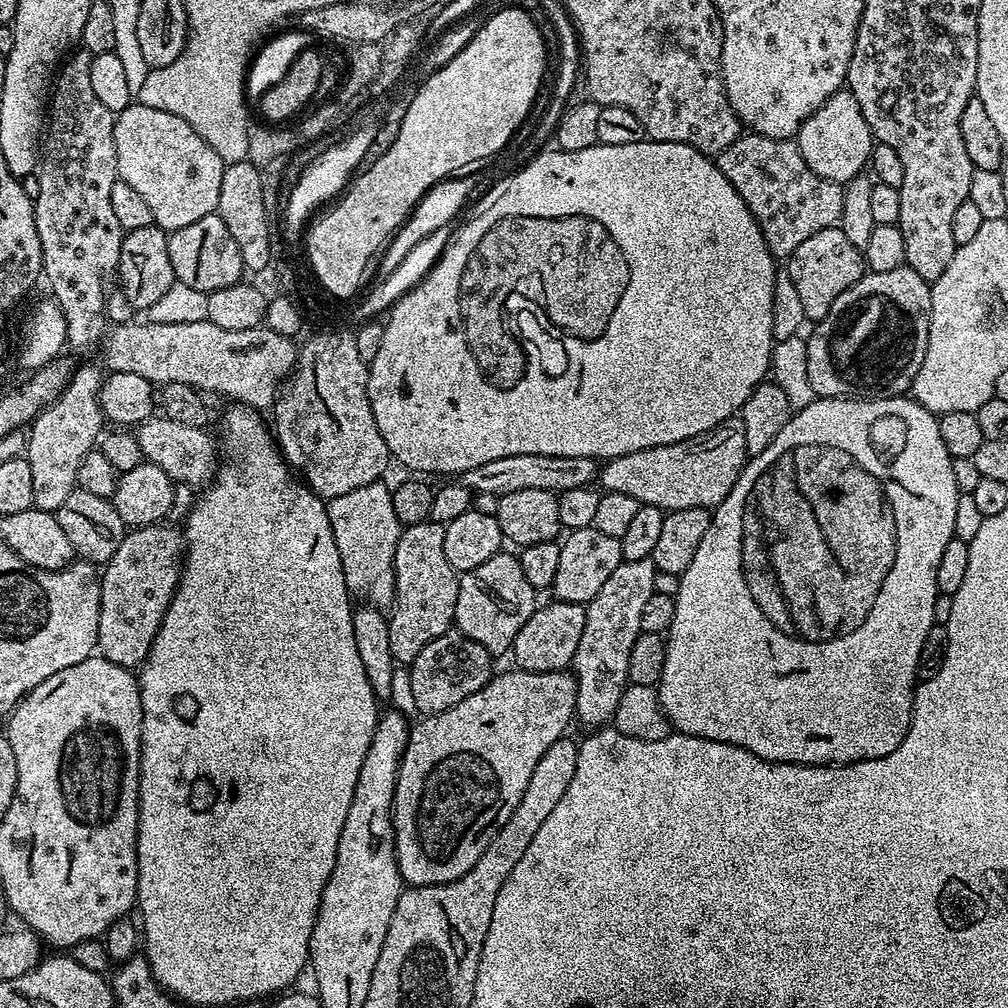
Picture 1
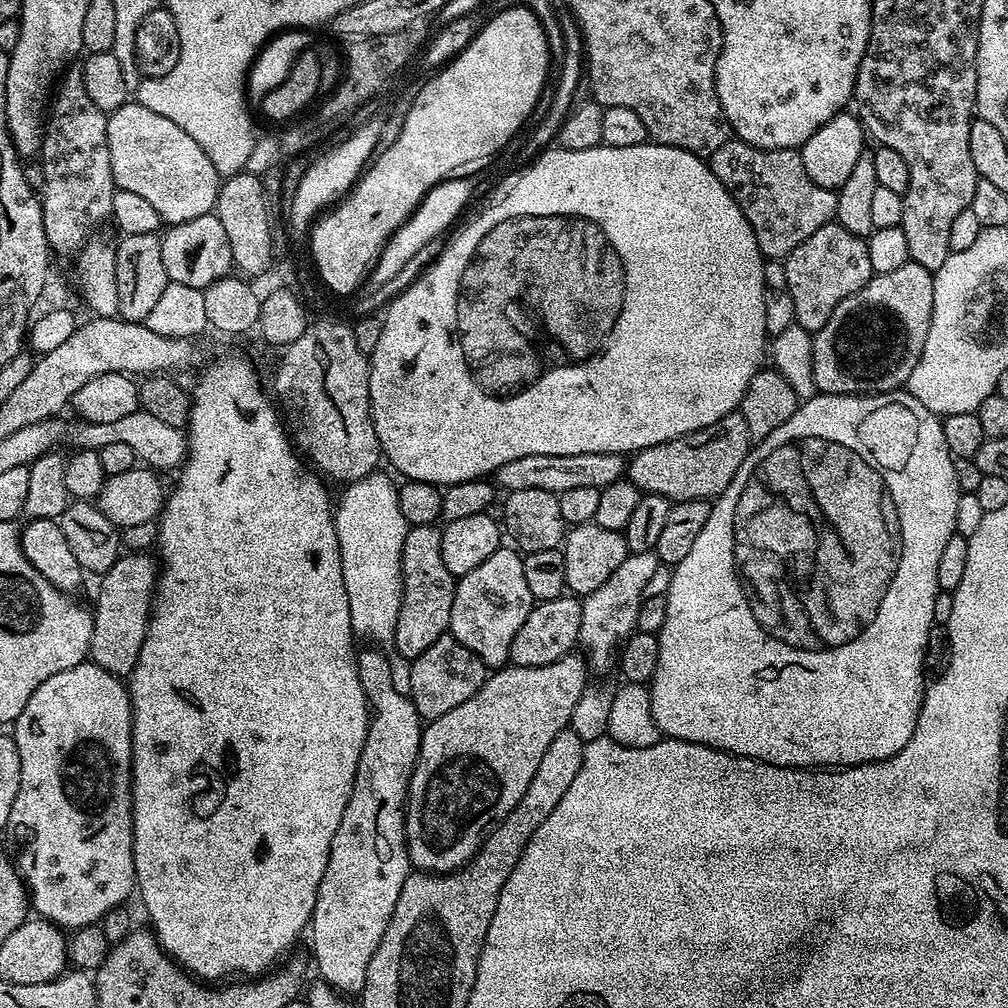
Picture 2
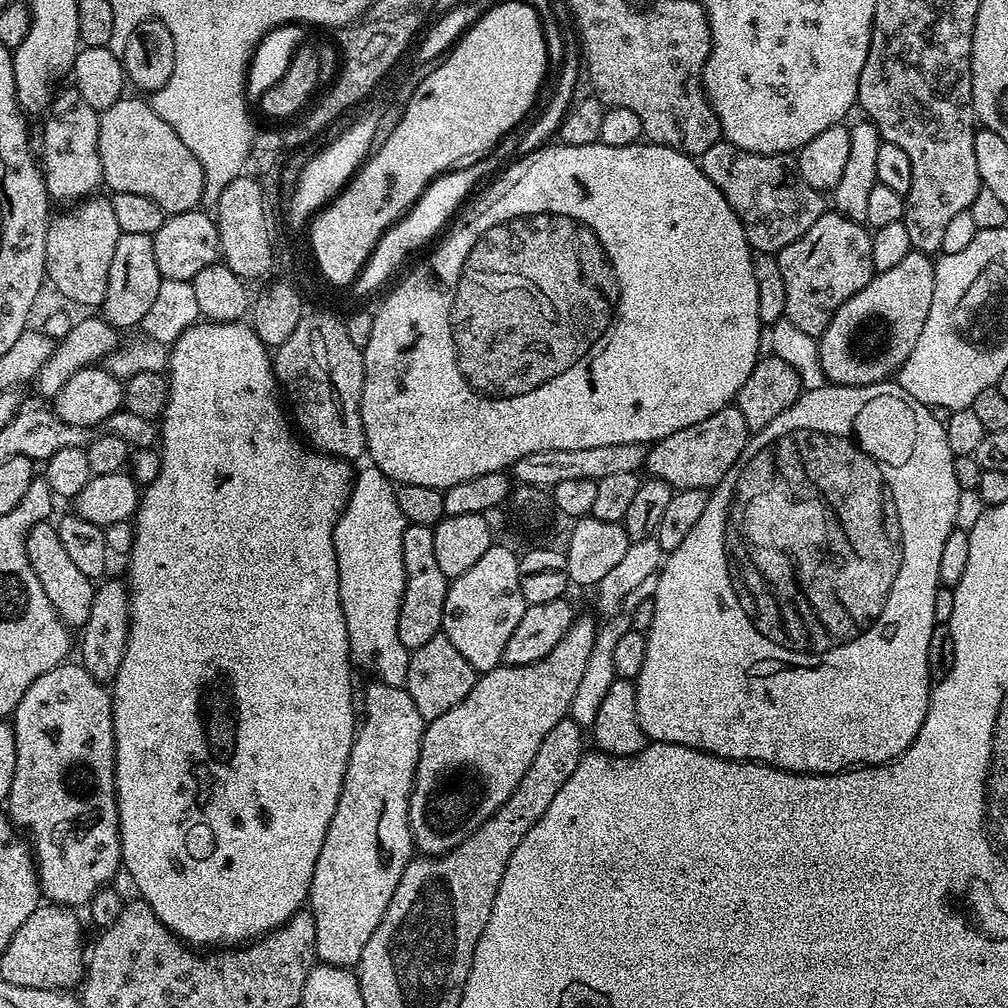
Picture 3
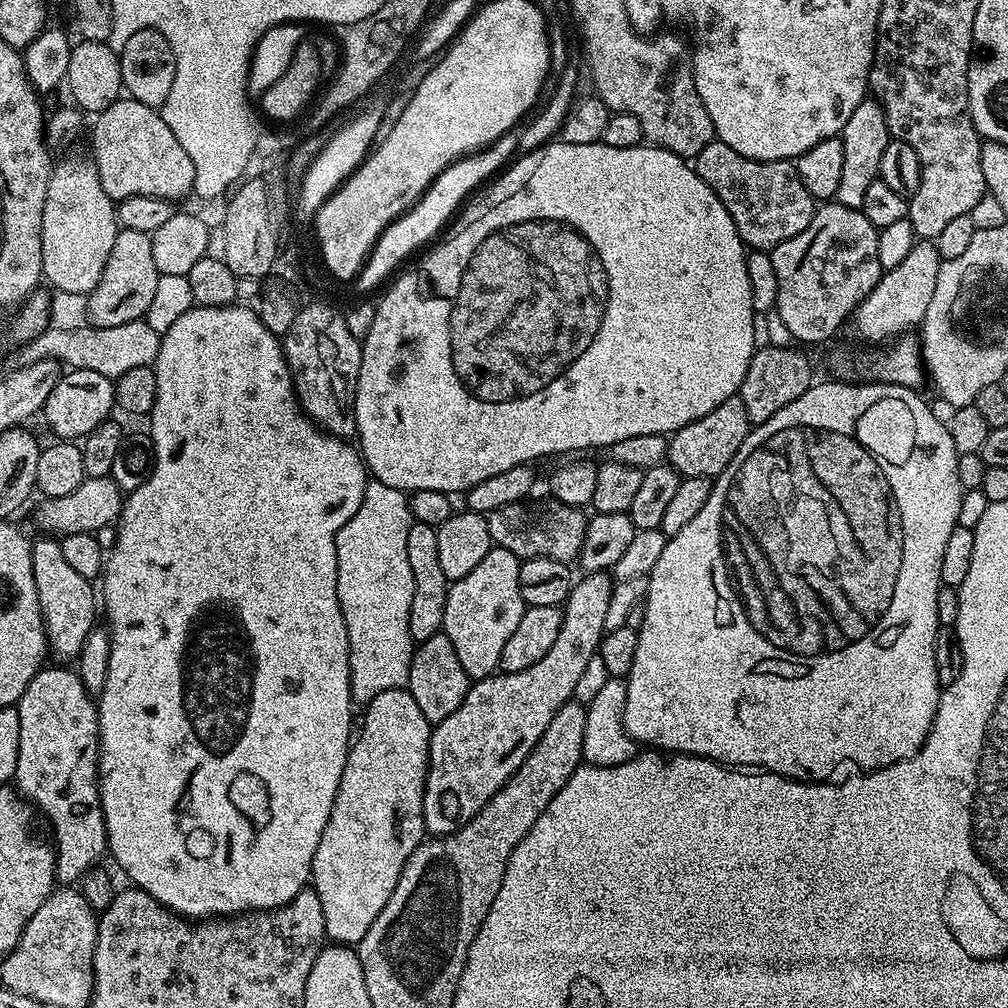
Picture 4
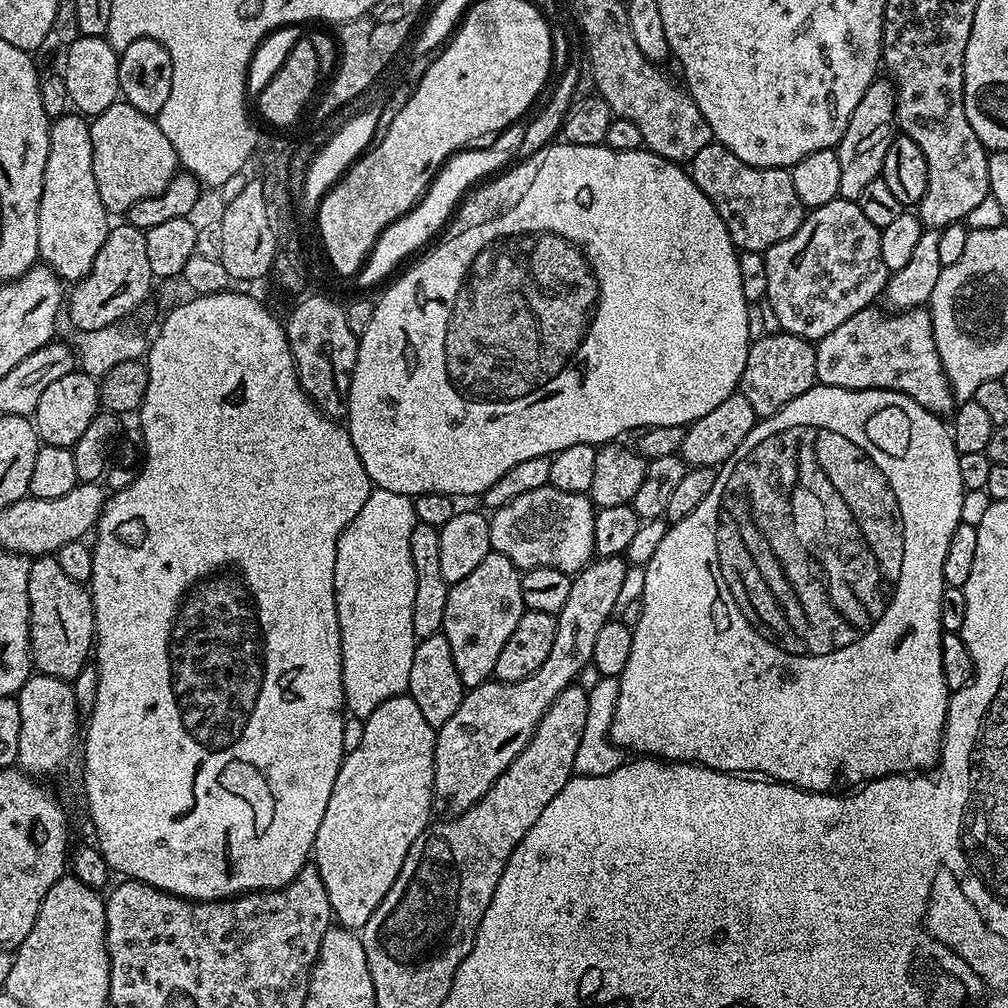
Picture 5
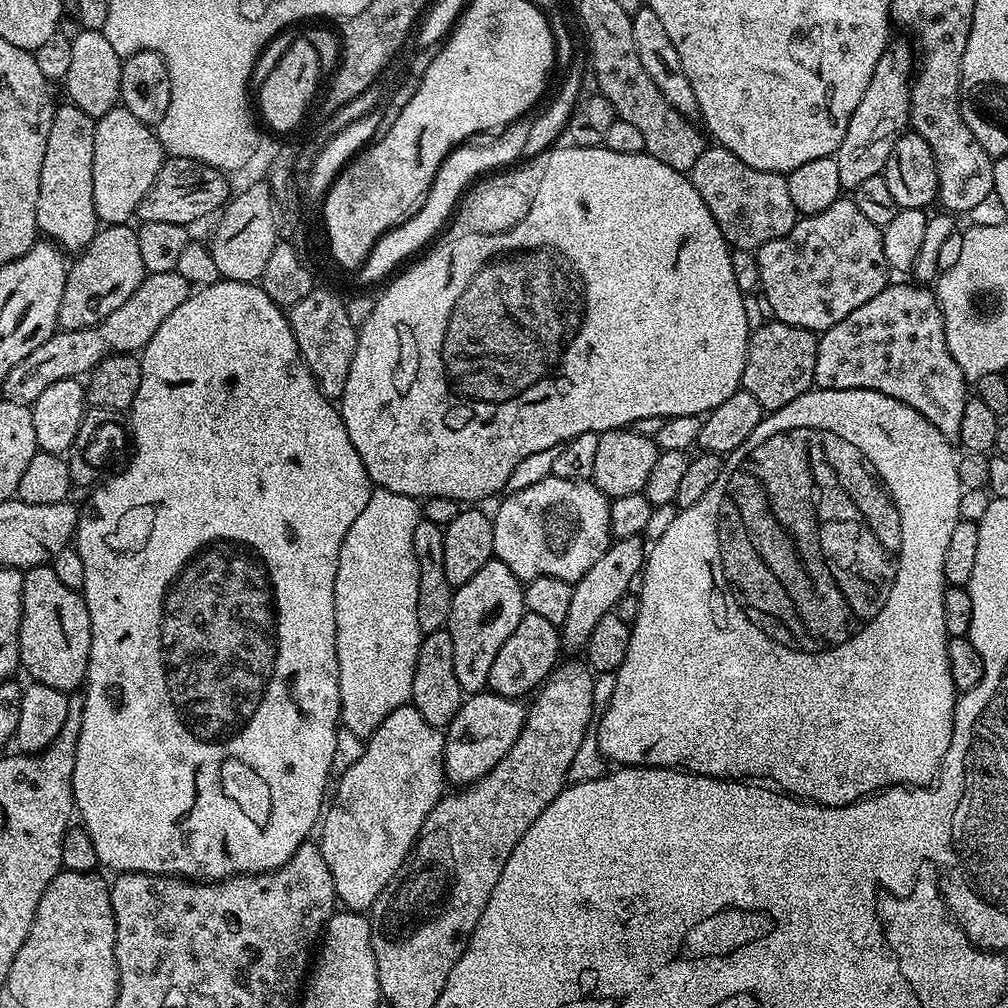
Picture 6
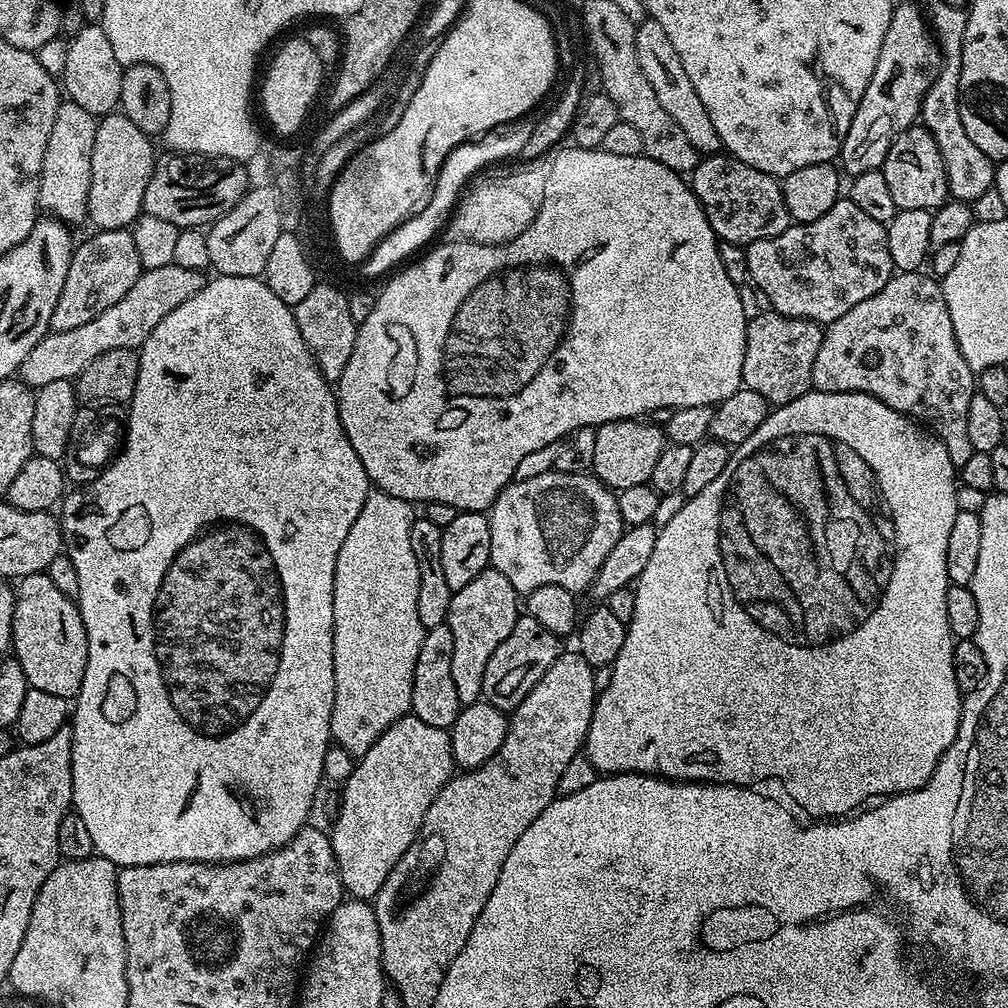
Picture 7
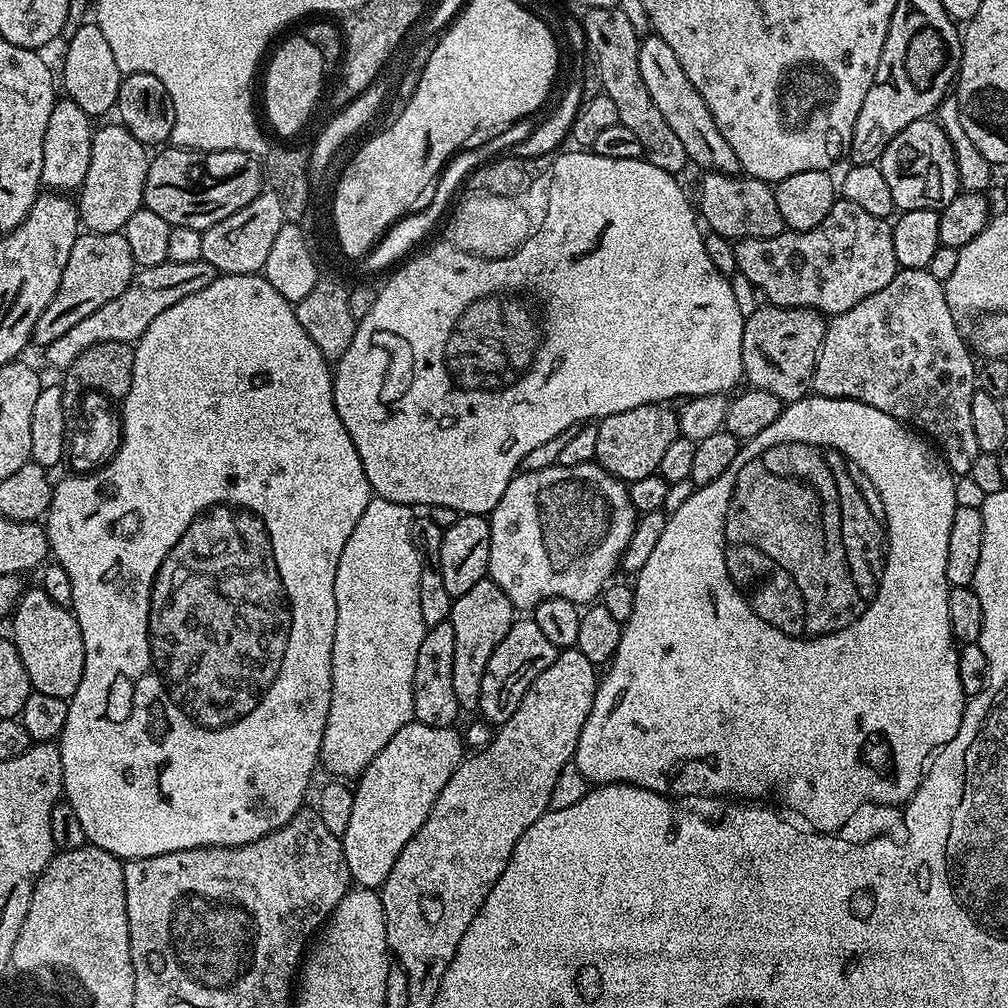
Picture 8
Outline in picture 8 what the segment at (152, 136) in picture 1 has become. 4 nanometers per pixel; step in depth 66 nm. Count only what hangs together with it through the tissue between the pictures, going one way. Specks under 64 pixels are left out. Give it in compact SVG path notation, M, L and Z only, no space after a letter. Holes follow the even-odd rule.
M113 122L105 128L97 127L92 134L90 146L90 170L86 170L86 178L78 190L78 211L80 223L89 232L98 234L110 234L119 232L130 222L130 214L134 214L144 203L144 187L146 186L146 174L148 173L149 149L130 130L126 130L123 124Z

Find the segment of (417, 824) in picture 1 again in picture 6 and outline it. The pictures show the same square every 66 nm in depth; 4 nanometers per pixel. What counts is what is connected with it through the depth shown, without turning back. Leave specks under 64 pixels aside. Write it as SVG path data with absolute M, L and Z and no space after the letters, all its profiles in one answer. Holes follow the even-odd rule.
M631 536L621 540L613 539L608 545L606 554L582 574L580 580L572 584L570 594L570 611L566 613L566 622L559 625L560 647L565 653L583 653L590 642L590 636L594 626L601 621L602 616L615 609L616 603L623 597L629 595L630 578L634 574L642 572L646 559L646 544L640 536ZM491 690L477 692L461 703L458 714L444 732L444 774L452 786L467 786L481 780L518 742L526 708L520 700L505 700Z

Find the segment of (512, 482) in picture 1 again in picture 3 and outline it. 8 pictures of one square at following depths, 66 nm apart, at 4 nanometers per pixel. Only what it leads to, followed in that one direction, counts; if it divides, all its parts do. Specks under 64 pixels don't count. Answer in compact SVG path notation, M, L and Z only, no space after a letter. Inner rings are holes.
M618 442L614 446L586 446L586 450L538 450L538 454L526 454L522 458L518 458L518 462L510 469L510 475L517 485L532 485L551 490L558 482L566 482L570 478L590 478L597 481L602 478L610 478L614 474L639 473L645 464L645 445L634 442Z

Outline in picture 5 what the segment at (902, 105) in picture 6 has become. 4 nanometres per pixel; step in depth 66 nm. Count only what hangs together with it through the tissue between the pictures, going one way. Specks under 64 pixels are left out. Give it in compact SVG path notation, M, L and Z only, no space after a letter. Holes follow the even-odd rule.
M877 78L872 81L866 94L862 94L862 102L858 102L854 114L850 114L846 134L842 134L839 144L835 147L838 166L842 170L842 178L838 182L839 199L859 201L866 185L881 179L886 162L886 150L890 150L897 135L895 87L891 79Z

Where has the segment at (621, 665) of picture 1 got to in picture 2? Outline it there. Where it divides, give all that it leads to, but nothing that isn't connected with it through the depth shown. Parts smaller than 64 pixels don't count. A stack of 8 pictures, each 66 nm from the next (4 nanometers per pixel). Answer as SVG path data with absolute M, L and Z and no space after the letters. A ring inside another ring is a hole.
M648 548L633 551L618 564L614 573L598 582L598 586L585 588L579 593L580 623L585 629L588 627L594 635L604 636L604 650L609 656L615 653L617 646L629 633L635 631L634 621L638 604L645 595L646 584L659 565L660 558L655 551Z

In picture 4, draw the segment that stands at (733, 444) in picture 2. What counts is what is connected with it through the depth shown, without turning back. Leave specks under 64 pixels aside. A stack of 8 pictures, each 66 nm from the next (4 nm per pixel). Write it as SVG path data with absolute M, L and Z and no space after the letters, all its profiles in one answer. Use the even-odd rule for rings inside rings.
M739 395L726 398L722 406L714 406L710 414L682 426L677 432L671 433L668 442L667 463L672 465L681 477L693 476L715 478L726 470L730 458L738 454L738 446L747 438L750 421L746 414L746 406L740 401Z

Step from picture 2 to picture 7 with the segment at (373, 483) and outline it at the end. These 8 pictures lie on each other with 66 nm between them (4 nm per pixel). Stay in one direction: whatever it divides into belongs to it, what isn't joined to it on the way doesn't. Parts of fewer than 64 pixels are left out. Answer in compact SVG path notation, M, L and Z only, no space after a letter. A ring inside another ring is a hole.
M379 490L369 491L342 550L338 550L338 562L334 566L334 710L332 711L332 740L340 743L352 758L359 758L378 742L378 738L394 722L398 722L412 710L412 683L414 666L418 662L418 650L422 650L425 629L418 619L418 562L414 558L414 549L410 546L410 526L414 519L413 505L402 498L394 498Z

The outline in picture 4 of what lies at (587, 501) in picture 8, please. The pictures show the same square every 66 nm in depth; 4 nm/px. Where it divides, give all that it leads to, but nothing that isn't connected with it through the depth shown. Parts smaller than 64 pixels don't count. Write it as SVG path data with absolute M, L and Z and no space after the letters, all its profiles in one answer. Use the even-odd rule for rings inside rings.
M549 499L547 503L540 504L537 508L524 508L528 506L523 503L511 504L487 513L493 545L510 550L521 560L541 556L565 562L575 561L584 541L585 513L579 508L559 504L554 499Z

